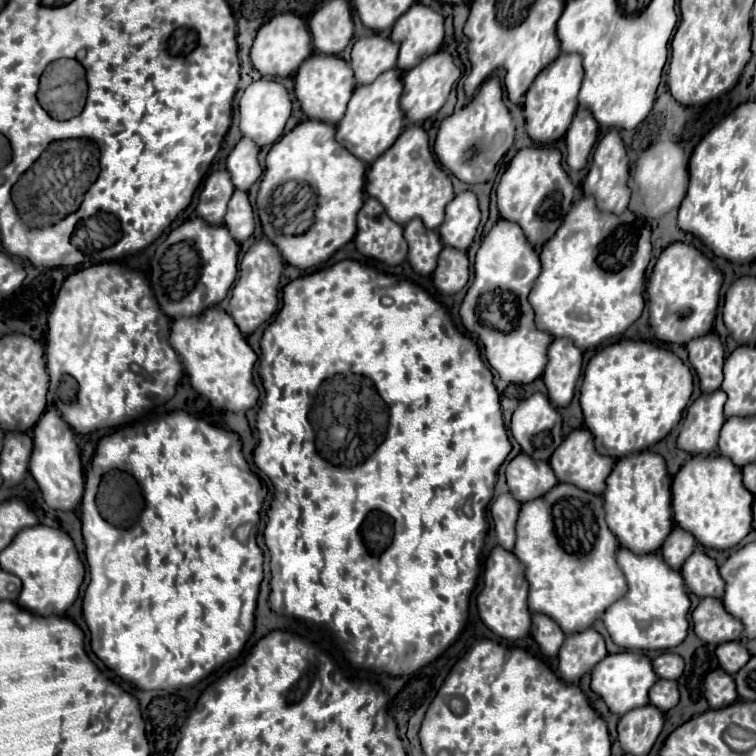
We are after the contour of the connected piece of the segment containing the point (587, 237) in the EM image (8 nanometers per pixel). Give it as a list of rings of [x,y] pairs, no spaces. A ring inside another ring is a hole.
[[[582,193],[582,197],[570,207],[570,213],[566,213],[562,219],[558,233],[554,233],[554,237],[550,237],[550,241],[546,241],[546,245],[540,249],[542,271],[530,293],[538,327],[554,337],[570,337],[582,351],[598,349],[606,345],[606,341],[618,339],[642,315],[644,309],[642,289],[652,251],[650,233],[650,225],[632,211],[624,211],[620,215],[602,213],[594,205],[594,197]]]

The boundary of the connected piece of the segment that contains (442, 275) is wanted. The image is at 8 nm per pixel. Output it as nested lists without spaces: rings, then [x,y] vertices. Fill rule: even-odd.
[[[444,245],[442,253],[438,255],[438,265],[432,277],[438,291],[446,295],[458,293],[470,279],[470,263],[466,251]]]

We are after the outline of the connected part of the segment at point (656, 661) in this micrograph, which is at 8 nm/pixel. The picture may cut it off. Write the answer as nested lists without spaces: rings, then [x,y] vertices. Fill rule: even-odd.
[[[666,651],[666,653],[660,653],[658,657],[654,657],[652,665],[654,665],[656,675],[662,679],[678,679],[684,671],[682,657],[672,651]]]

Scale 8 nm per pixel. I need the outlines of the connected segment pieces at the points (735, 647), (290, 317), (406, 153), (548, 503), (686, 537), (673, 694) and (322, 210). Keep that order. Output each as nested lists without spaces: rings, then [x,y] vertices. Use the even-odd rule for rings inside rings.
[[[726,641],[726,645],[716,647],[716,657],[718,657],[720,667],[726,673],[734,675],[740,667],[746,665],[746,661],[750,659],[750,653],[740,641]]]
[[[354,259],[340,261],[328,269],[290,281],[282,291],[280,311],[264,329],[260,349],[262,359],[258,373],[264,387],[264,401],[256,415],[260,443],[254,449],[254,463],[270,477],[276,489],[264,529],[272,573],[270,607],[278,615],[294,615],[332,629],[344,647],[346,659],[354,667],[360,665],[390,675],[414,673],[434,661],[464,629],[468,619],[468,599],[480,573],[478,559],[486,537],[484,511],[494,495],[496,471],[512,449],[504,429],[500,395],[494,387],[492,373],[484,365],[478,345],[470,335],[458,331],[442,303],[430,297],[420,285],[372,269]],[[384,295],[392,299],[390,305],[382,303]]]
[[[408,125],[394,145],[370,165],[366,175],[366,193],[384,205],[392,221],[406,225],[410,219],[420,217],[428,229],[440,227],[444,219],[444,207],[454,197],[452,183],[436,163],[430,151],[428,133],[420,125]]]
[[[558,483],[554,485],[554,489],[550,489],[550,493],[546,493],[546,497],[538,497],[538,501],[526,501],[516,523],[516,545],[512,553],[526,567],[526,581],[530,585],[530,609],[552,617],[566,635],[592,627],[592,623],[606,611],[606,607],[610,607],[626,593],[626,579],[614,561],[616,549],[618,539],[614,537],[614,533],[610,533],[604,521],[600,495],[586,493],[576,485]]]
[[[674,523],[670,537],[666,537],[666,541],[662,545],[662,557],[672,569],[680,569],[684,559],[694,551],[694,545],[696,545],[694,535]]]
[[[658,679],[654,683],[654,689],[650,689],[650,703],[656,705],[662,711],[672,709],[678,703],[678,685],[676,681],[662,681]]]
[[[308,119],[298,123],[272,145],[260,181],[256,203],[262,231],[280,249],[282,259],[300,269],[324,263],[354,237],[356,213],[364,201],[366,167],[338,145],[334,133],[336,127],[326,125],[326,121]]]

